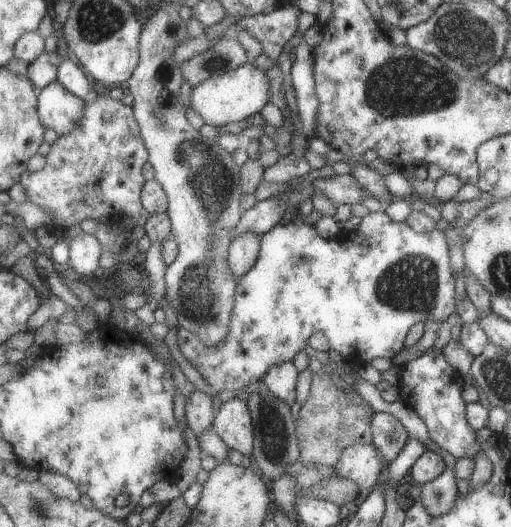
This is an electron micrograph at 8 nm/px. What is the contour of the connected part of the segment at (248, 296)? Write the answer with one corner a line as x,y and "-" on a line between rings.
377,212
360,218
360,223
354,232
358,236
358,241
355,237
349,238
349,234
327,240
321,238
313,226
305,222
291,221
273,225
260,236
260,249
253,266
236,280
234,305
229,317
226,339
222,343
217,343
214,347
207,348
197,335
190,334
183,327
177,327
175,344
181,352
181,356
200,373
201,378
211,386
213,392
219,393
222,390
232,390
238,394
241,388
249,382
259,381
271,366
290,361
299,349
303,349
309,336
316,330
322,332
328,340
329,350
338,352
343,359
354,365
365,365
370,363
373,358
390,359
396,352
399,352
404,347
405,333
413,324
422,322
427,327
438,321
447,320
447,316
453,312
455,307
453,299
454,278
450,271
447,243
441,231
433,230
428,233
416,233
404,222
392,222
384,212

